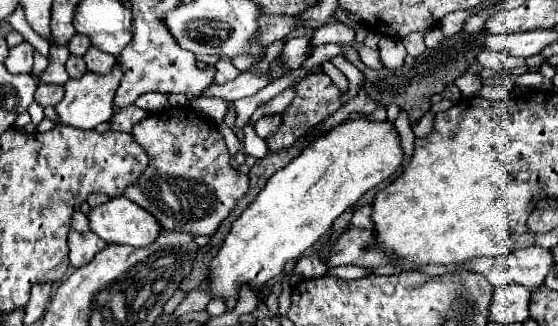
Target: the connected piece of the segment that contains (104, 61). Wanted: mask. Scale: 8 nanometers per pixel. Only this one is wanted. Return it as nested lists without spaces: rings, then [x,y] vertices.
[[[91,47],[91,49],[87,51],[87,55],[83,55],[83,59],[85,59],[85,63],[87,63],[87,71],[101,73],[101,75],[111,73],[111,69],[113,69],[115,63],[117,63],[117,59],[115,59],[113,55],[107,55],[107,53],[103,53],[103,51],[95,49],[95,47]]]

